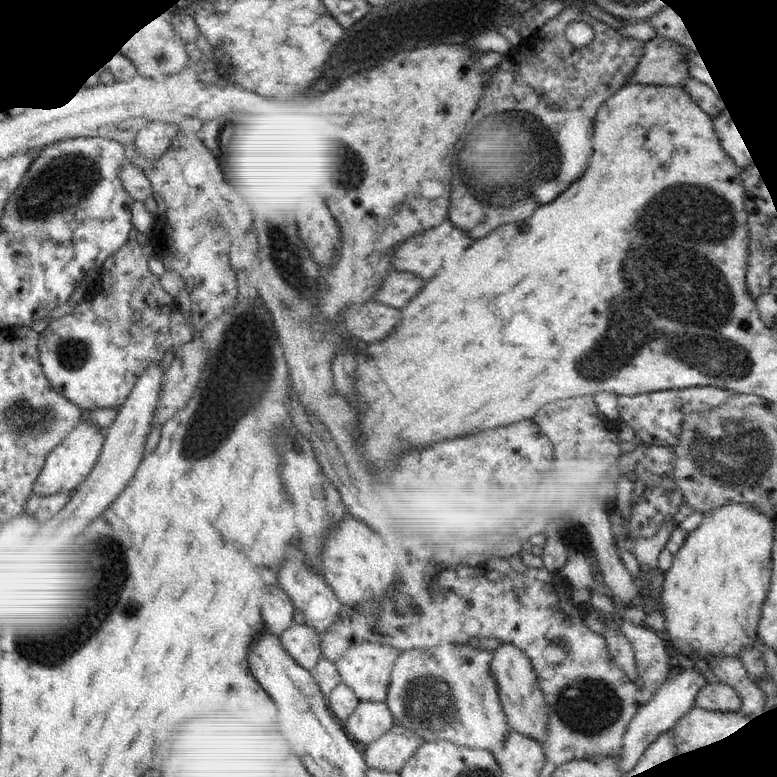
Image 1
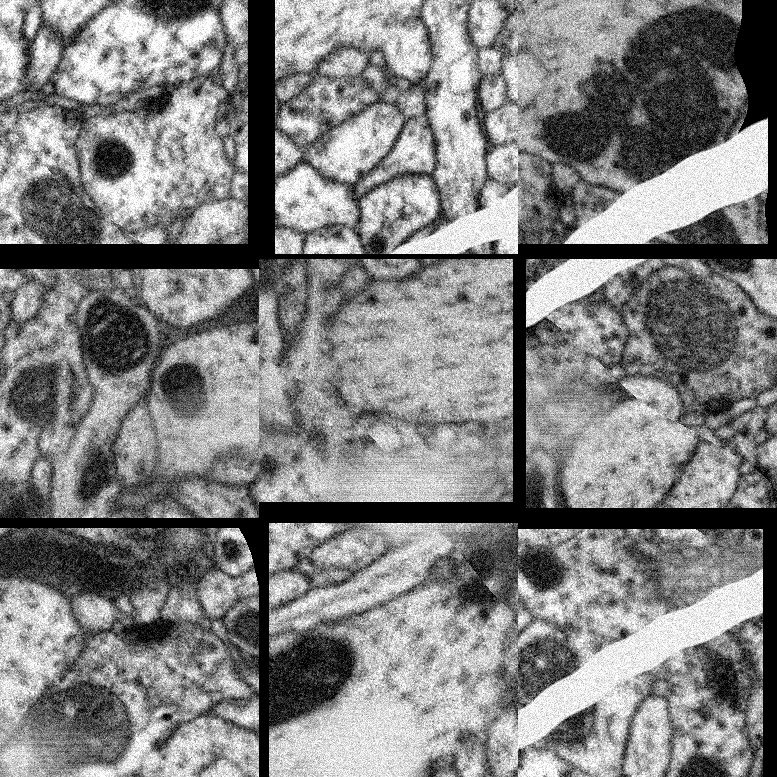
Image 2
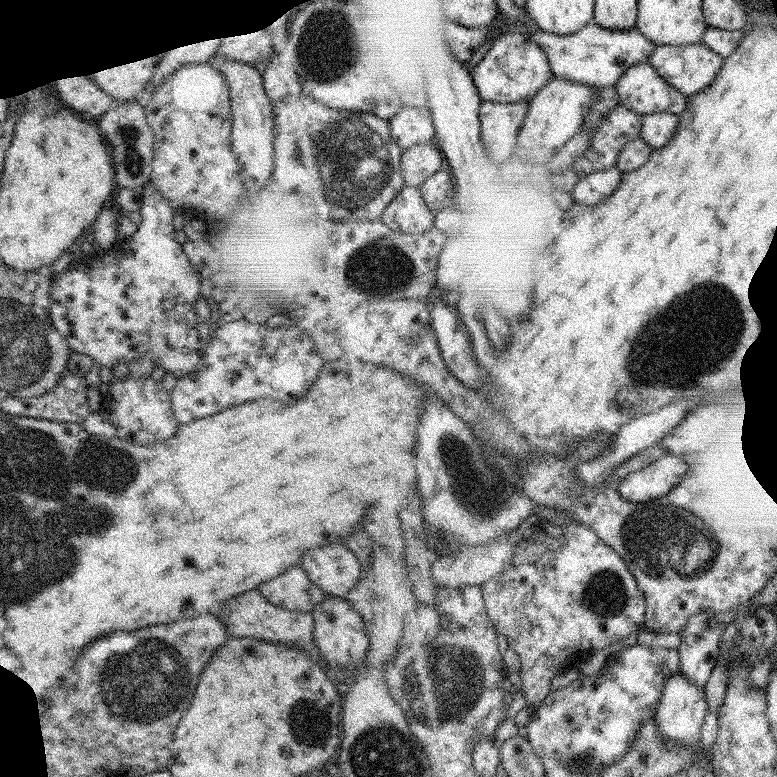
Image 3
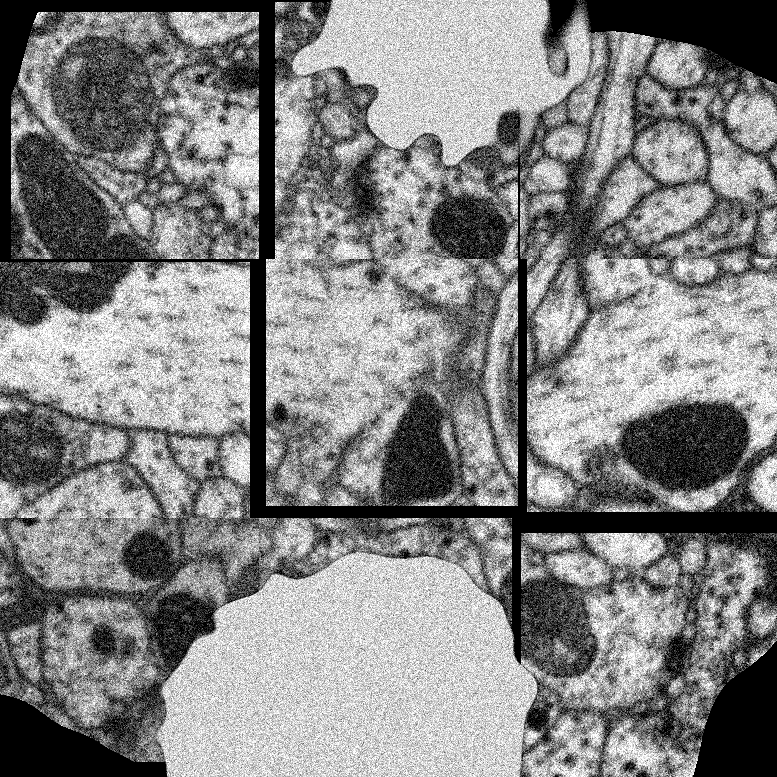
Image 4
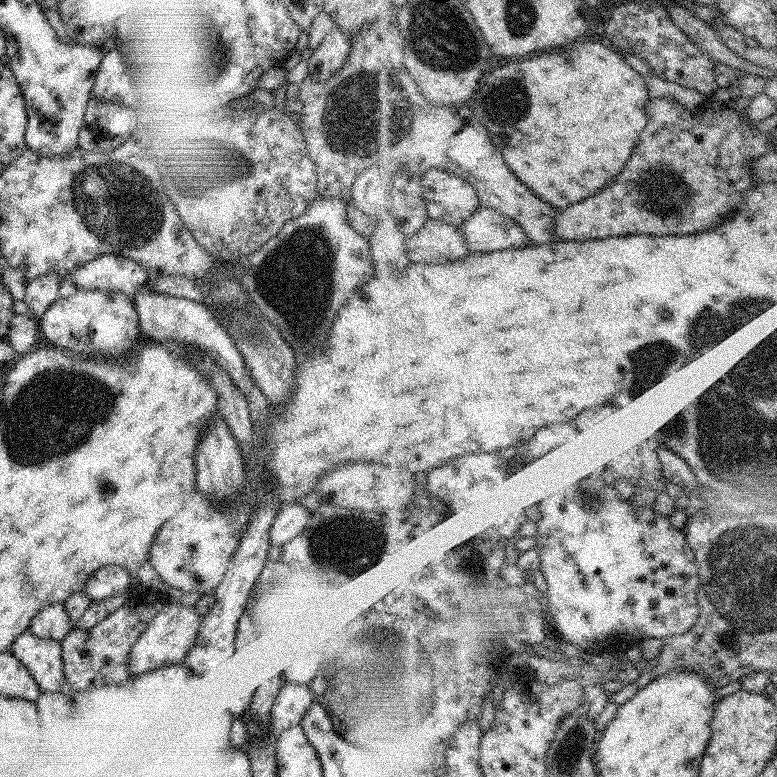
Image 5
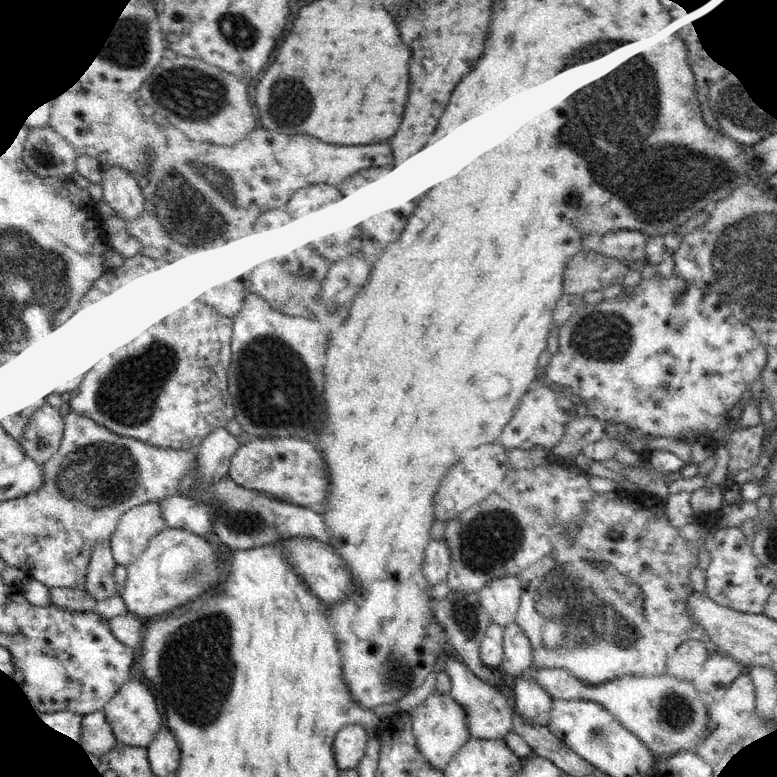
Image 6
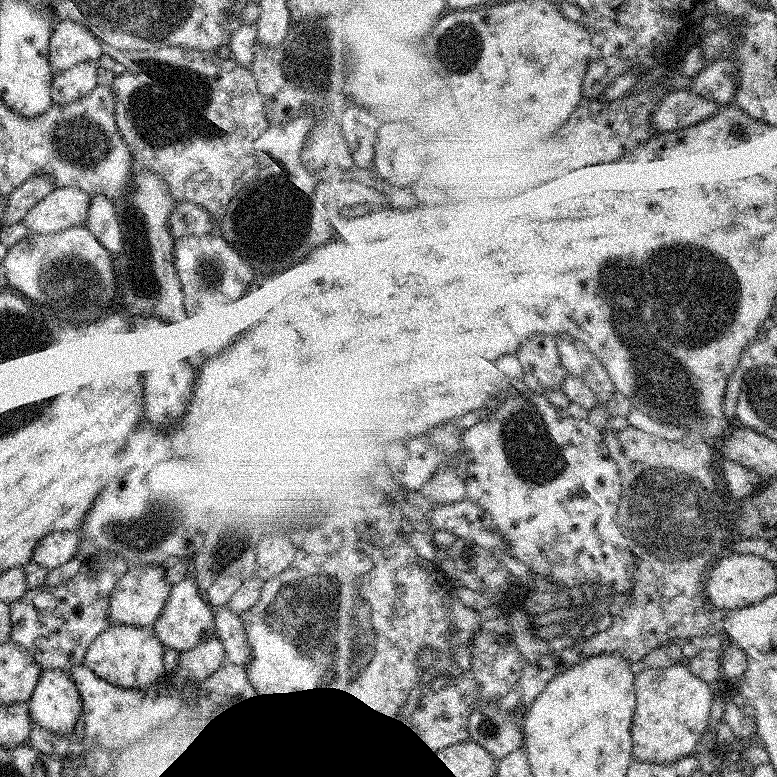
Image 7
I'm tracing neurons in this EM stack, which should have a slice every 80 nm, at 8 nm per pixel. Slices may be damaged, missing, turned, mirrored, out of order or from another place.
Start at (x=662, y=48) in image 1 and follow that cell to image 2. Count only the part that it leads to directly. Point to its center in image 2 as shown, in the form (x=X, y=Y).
(x=254, y=714)

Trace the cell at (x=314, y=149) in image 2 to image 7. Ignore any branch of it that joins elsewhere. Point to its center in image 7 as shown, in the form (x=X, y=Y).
(x=137, y=599)

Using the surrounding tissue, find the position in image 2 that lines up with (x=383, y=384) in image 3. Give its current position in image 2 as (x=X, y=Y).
(x=310, y=430)

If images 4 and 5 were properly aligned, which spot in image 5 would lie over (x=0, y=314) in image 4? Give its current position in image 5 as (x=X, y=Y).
(x=736, y=312)

